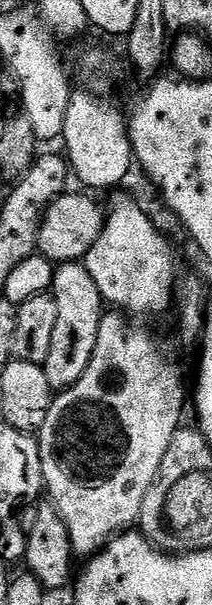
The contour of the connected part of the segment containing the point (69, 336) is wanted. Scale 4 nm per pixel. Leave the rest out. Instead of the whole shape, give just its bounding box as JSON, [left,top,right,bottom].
[44,263,104,390]

